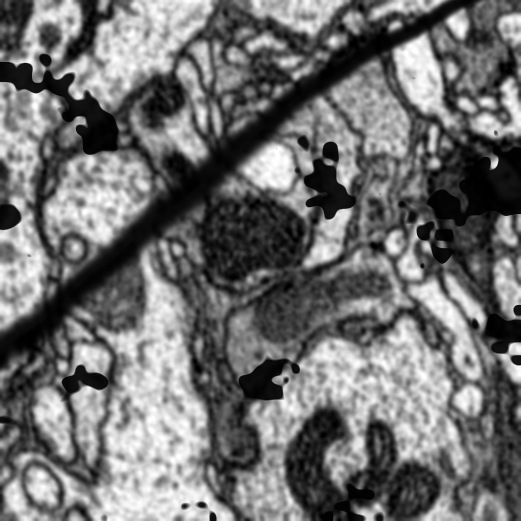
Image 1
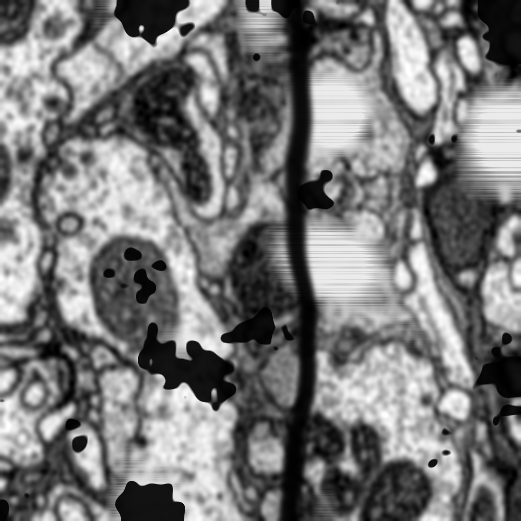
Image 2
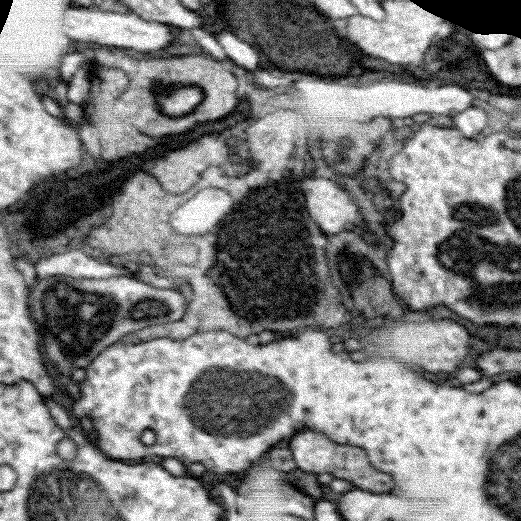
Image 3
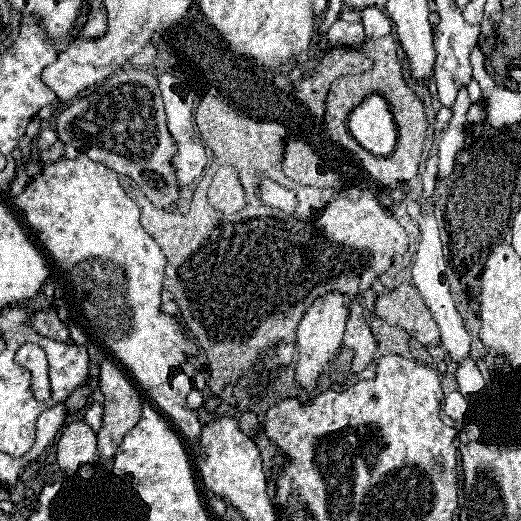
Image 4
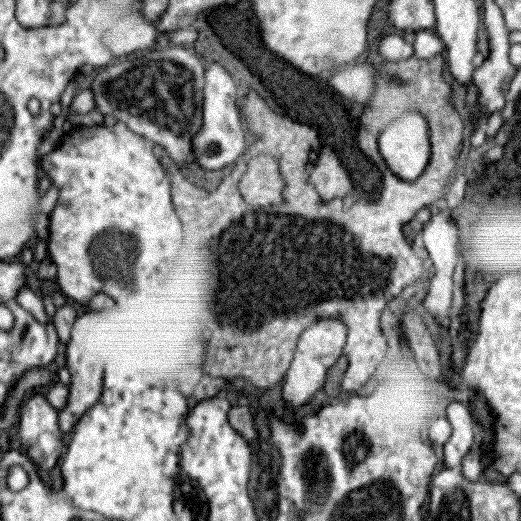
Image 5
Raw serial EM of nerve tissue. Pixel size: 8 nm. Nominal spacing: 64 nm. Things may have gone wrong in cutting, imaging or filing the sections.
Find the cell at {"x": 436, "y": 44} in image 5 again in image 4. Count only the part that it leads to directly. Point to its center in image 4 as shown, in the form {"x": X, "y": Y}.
{"x": 375, "y": 22}

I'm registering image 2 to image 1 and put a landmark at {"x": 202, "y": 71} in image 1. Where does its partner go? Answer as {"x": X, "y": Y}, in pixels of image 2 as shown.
{"x": 215, "y": 53}

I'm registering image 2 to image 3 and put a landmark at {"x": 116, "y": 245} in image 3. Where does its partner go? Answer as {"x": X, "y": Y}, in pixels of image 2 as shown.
{"x": 247, "y": 123}

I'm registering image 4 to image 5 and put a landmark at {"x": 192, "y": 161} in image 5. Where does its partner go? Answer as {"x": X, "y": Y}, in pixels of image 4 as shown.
{"x": 160, "y": 184}

